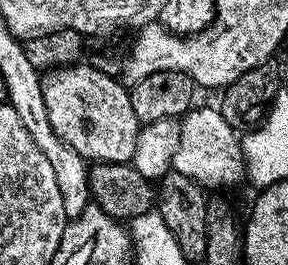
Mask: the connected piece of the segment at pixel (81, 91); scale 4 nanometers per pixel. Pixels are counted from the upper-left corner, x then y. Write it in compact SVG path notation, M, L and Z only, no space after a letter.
M87 63L62 65L50 69L42 76L43 103L47 103L47 119L51 119L51 127L55 135L63 143L67 143L86 162L96 163L129 163L137 150L137 137L141 133L142 122L135 115L135 107L131 107L129 89L118 78L107 75Z

